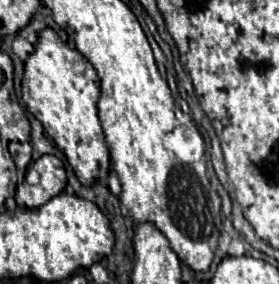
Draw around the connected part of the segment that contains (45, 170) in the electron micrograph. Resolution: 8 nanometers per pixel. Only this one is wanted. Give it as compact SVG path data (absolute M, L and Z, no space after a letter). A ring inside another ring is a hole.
M42 156L28 166L28 178L16 190L16 204L20 208L38 208L60 194L64 186L64 164L56 156ZM30 174L36 176L36 180L30 180Z

